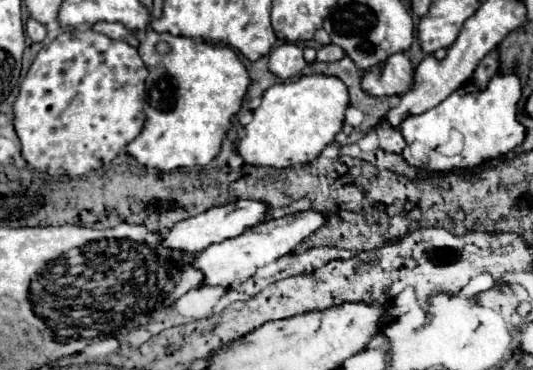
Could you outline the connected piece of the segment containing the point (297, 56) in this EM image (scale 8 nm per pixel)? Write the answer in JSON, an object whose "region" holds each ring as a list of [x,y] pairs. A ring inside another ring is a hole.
{"region":[[[283,43],[275,51],[271,51],[271,55],[269,55],[271,73],[281,77],[283,81],[299,75],[305,65],[307,63],[303,59],[303,49],[293,43]]]}

